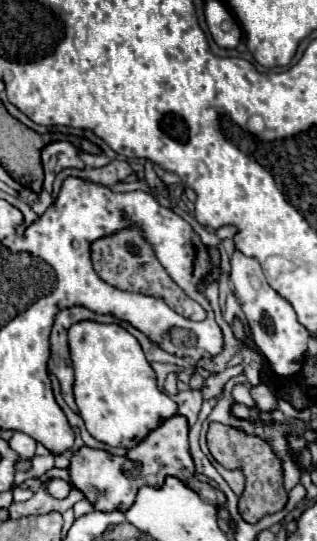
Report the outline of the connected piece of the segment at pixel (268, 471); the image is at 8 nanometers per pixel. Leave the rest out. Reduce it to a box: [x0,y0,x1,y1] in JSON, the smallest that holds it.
[208,424,284,522]

